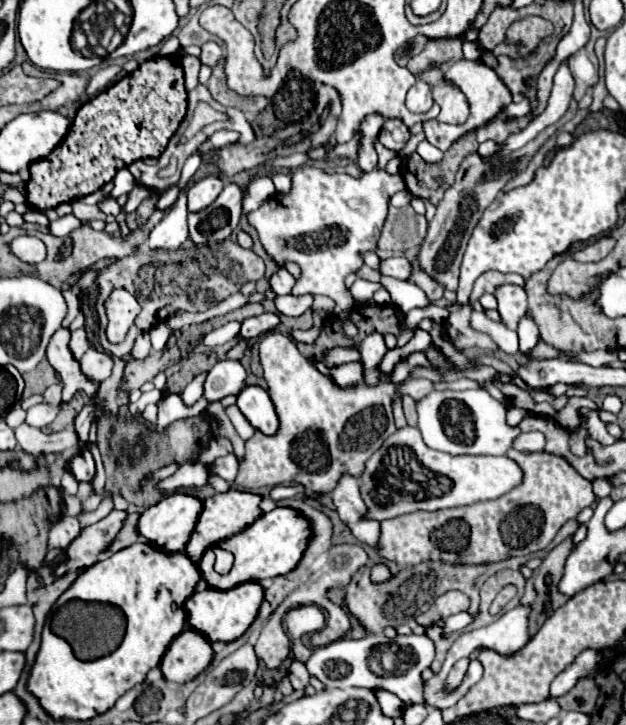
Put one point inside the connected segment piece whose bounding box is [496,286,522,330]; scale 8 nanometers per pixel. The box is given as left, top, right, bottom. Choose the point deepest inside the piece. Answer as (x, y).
(505, 295)

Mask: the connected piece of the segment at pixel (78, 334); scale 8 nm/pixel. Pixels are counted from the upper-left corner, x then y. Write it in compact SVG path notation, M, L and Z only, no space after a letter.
M84 328L72 332L72 336L70 336L70 352L72 352L72 356L76 356L76 360L78 360L88 348L90 348L90 344L88 344L88 340L86 340Z

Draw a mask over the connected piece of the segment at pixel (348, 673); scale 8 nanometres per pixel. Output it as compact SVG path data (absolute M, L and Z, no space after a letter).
M368 634L360 640L344 638L322 648L314 648L312 658L306 662L306 668L324 686L336 686L336 688L360 686L360 688L370 688L370 690L388 690L406 704L422 704L422 670L428 668L432 660L434 660L434 642L428 636L408 634L408 636L396 636L388 640L384 634Z

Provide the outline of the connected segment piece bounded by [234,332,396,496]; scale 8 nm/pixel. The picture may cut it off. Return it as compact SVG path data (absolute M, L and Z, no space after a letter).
M270 332L262 338L260 360L270 398L280 416L280 430L276 436L256 432L246 442L246 460L240 464L240 474L234 480L236 488L272 488L294 480L310 494L326 496L334 490L342 474L360 476L364 462L396 430L392 418L396 386L382 380L374 388L356 384L342 390L332 384L328 376L312 368L312 364L300 356L296 344L280 332Z

